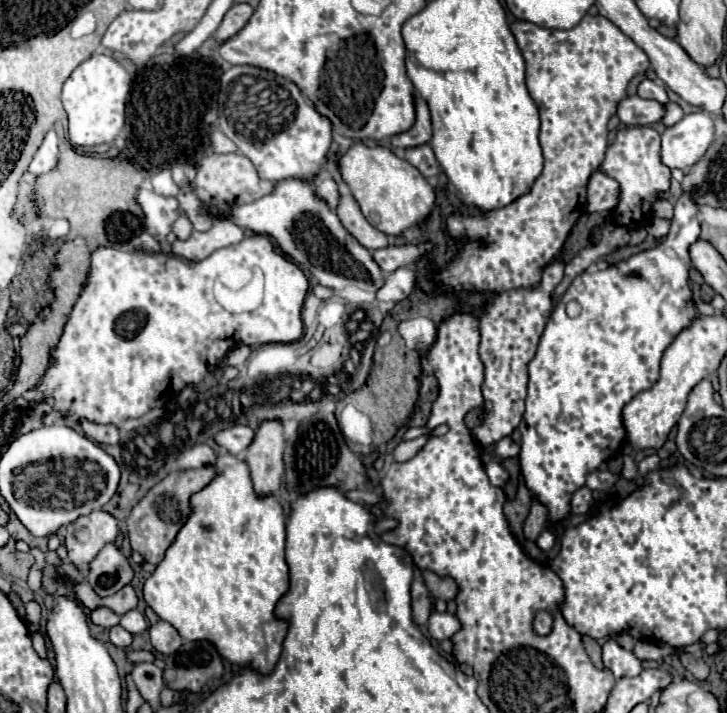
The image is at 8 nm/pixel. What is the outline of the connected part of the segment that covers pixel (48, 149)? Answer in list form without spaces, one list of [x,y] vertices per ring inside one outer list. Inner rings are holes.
[[[50,130],[42,142],[42,146],[38,148],[32,164],[30,164],[30,172],[32,174],[46,174],[50,170],[54,170],[58,166],[58,136],[54,130]]]

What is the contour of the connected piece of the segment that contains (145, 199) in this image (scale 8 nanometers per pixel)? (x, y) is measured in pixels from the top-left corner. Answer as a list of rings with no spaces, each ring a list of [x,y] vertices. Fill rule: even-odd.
[[[144,186],[138,190],[138,204],[146,214],[146,232],[164,242],[178,218],[178,200],[158,196],[148,186]]]

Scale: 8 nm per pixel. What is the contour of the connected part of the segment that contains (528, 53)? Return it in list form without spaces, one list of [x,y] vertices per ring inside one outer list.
[[[586,14],[582,22],[570,30],[550,30],[540,28],[530,22],[512,24],[512,32],[516,36],[518,48],[526,60],[526,84],[530,96],[540,106],[542,112],[542,150],[544,150],[544,170],[540,178],[534,182],[530,194],[518,198],[506,210],[494,210],[494,214],[478,214],[478,216],[462,216],[454,214],[448,218],[448,230],[452,236],[466,236],[468,244],[462,246],[460,254],[454,262],[448,264],[436,278],[442,282],[444,290],[476,290],[476,292],[494,292],[512,290],[520,286],[536,286],[540,282],[542,266],[548,264],[564,246],[572,226],[586,212],[586,184],[594,170],[600,168],[606,148],[608,148],[608,130],[606,124],[610,116],[616,112],[618,102],[626,96],[628,82],[648,68],[646,52],[618,26],[602,16]]]

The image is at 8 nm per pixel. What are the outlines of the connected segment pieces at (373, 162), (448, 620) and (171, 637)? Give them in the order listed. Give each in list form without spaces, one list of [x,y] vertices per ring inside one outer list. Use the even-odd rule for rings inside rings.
[[[358,142],[340,158],[340,172],[360,204],[364,218],[386,236],[394,238],[404,230],[420,226],[436,208],[436,192],[426,178],[384,146],[368,148]]]
[[[434,612],[434,614],[430,616],[430,622],[428,622],[428,632],[430,632],[436,640],[448,640],[448,638],[452,638],[460,628],[462,628],[460,620],[458,620],[454,614],[448,614],[448,612]]]
[[[162,620],[150,628],[150,640],[152,640],[154,650],[158,650],[160,654],[166,654],[166,656],[176,652],[182,646],[182,638],[176,632],[176,628]]]

